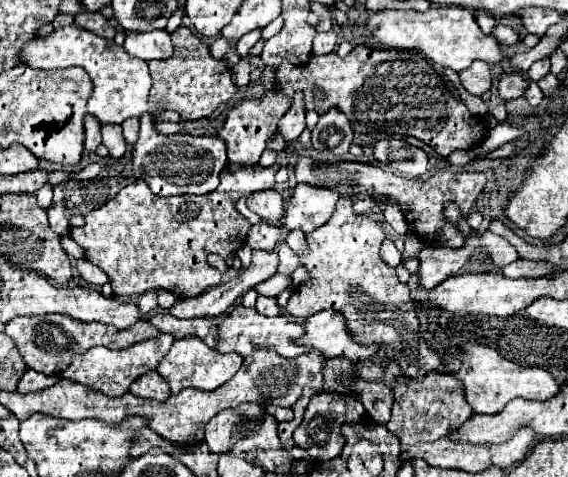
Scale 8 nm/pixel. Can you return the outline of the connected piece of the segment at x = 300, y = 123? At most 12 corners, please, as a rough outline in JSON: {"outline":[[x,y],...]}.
{"outline":[[302,93],[278,123],[286,141],[294,141],[304,131]]}

